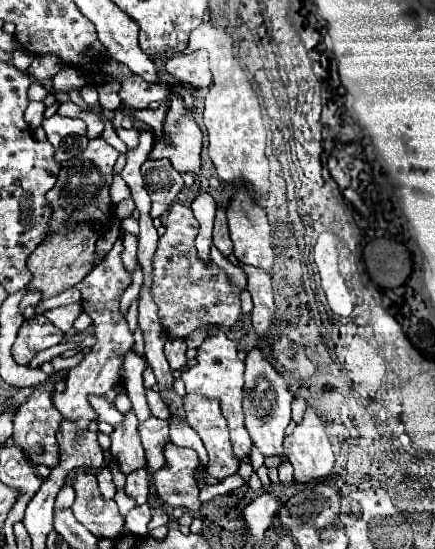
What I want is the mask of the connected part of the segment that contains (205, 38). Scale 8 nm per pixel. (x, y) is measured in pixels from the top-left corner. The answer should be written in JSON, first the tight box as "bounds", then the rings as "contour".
{"bounds":[191,22,269,196],"contour":[[[203,22],[193,34],[191,44],[209,50],[213,82],[205,96],[203,122],[209,136],[209,156],[215,164],[217,176],[223,182],[247,182],[257,196],[269,192],[269,162],[265,158],[265,126],[261,118],[259,98],[247,80],[243,68],[235,60],[233,40],[213,22]]]}

